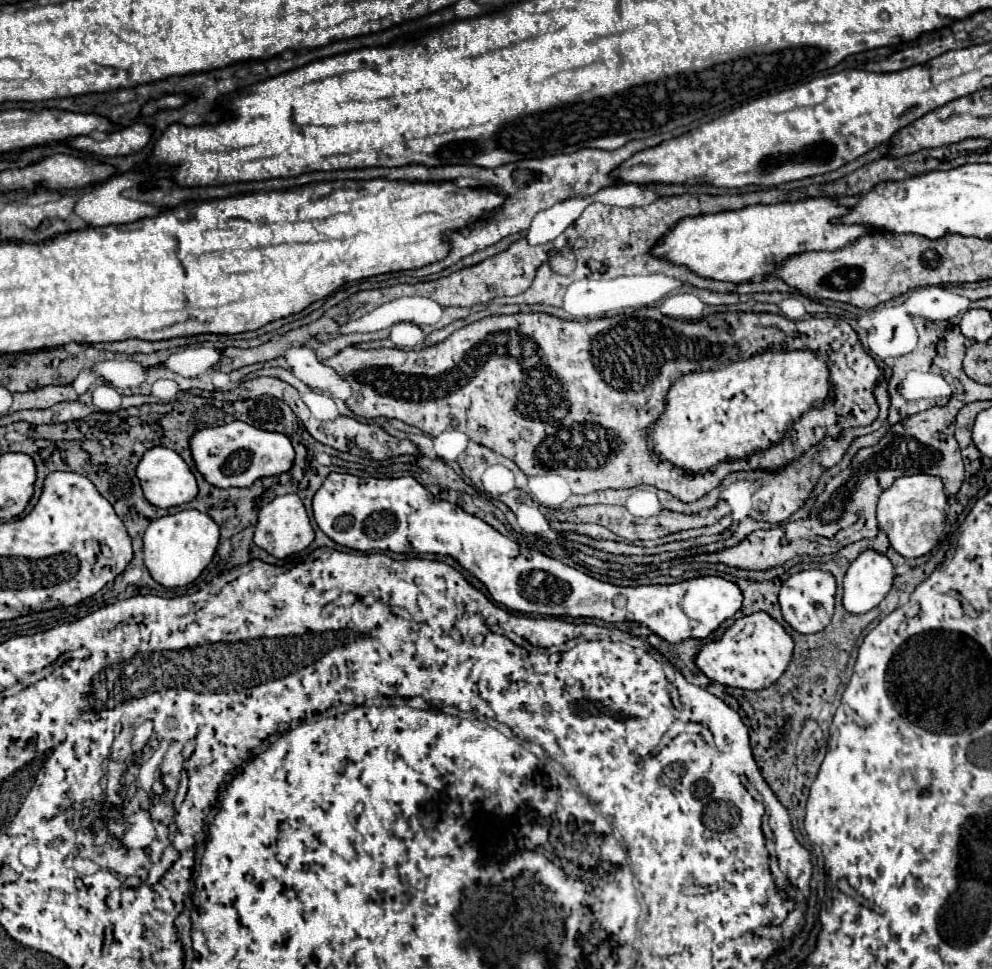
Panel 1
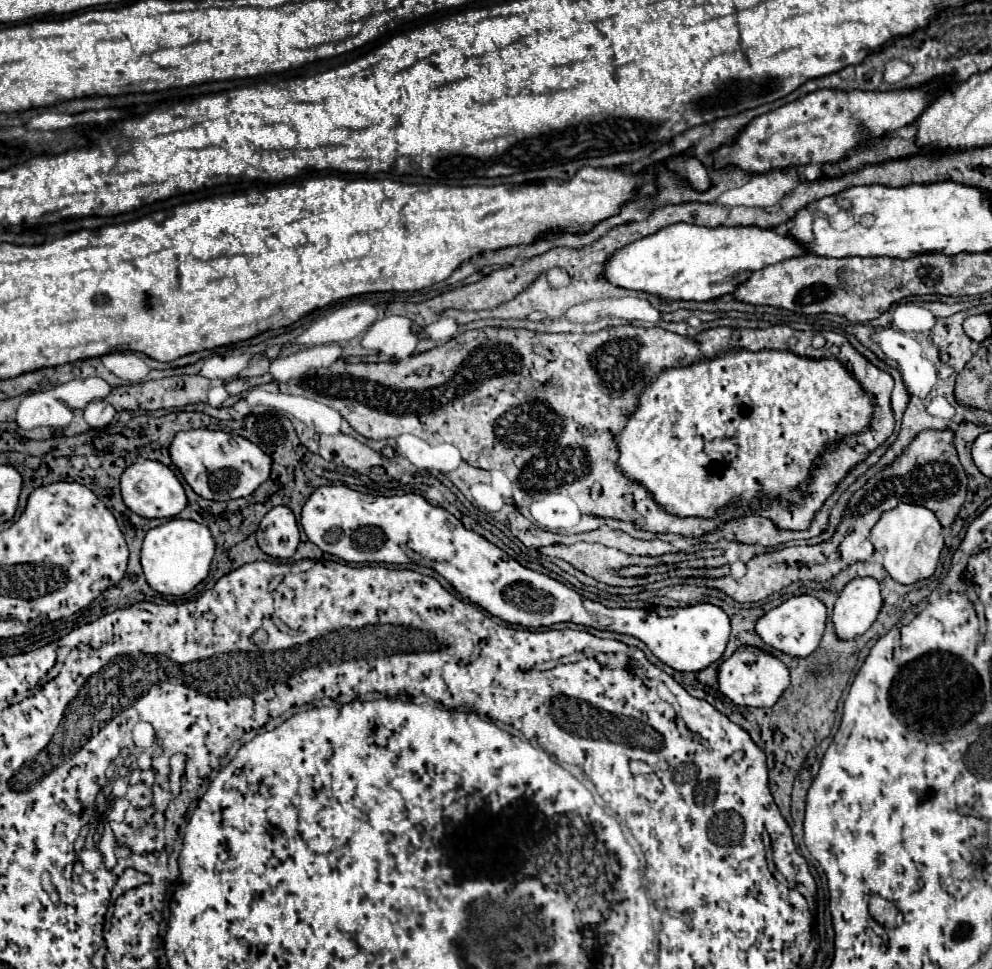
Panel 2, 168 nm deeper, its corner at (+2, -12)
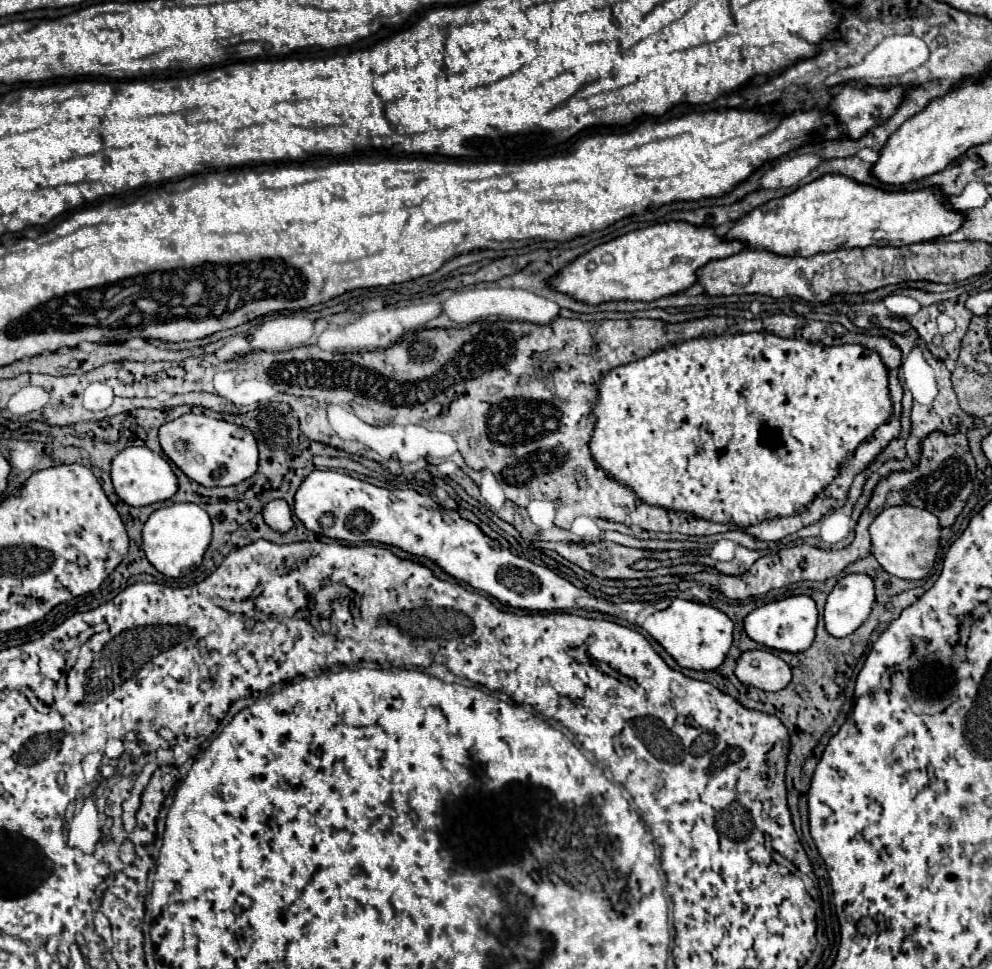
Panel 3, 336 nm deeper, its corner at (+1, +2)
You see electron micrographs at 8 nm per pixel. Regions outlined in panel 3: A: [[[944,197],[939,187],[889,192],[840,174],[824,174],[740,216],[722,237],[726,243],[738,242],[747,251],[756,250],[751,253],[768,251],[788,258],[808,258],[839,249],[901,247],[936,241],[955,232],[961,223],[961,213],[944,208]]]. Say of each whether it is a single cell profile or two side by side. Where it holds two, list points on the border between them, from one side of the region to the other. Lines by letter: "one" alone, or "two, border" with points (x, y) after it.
A: one

